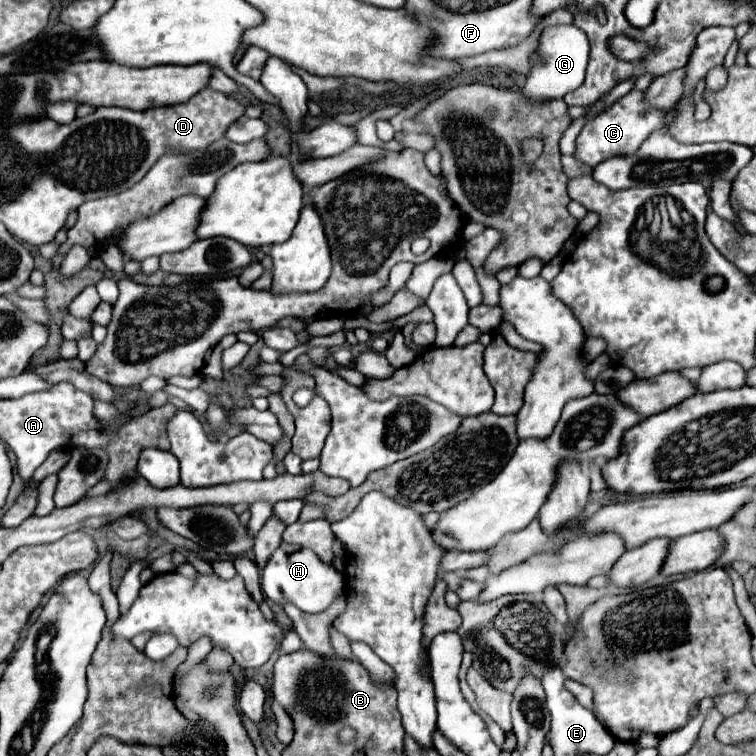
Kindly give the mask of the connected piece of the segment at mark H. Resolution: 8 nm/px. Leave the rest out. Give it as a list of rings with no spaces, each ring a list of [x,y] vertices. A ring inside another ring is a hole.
[[[281,542],[281,546],[271,554],[263,568],[261,590],[267,600],[275,602],[277,606],[285,606],[287,602],[291,602],[303,612],[323,612],[341,594],[343,574],[333,568],[327,568],[327,564],[323,564],[319,556],[315,556],[315,552],[311,552],[309,548]]]

